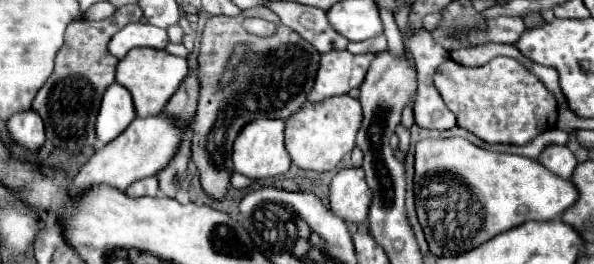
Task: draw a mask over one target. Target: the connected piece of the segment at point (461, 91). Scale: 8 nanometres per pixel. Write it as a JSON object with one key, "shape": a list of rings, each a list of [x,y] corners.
{"shape":[[[495,57],[479,67],[465,67],[453,59],[443,61],[435,75],[445,105],[455,113],[457,125],[487,143],[525,145],[543,131],[555,129],[559,109],[547,87],[517,59]]]}

